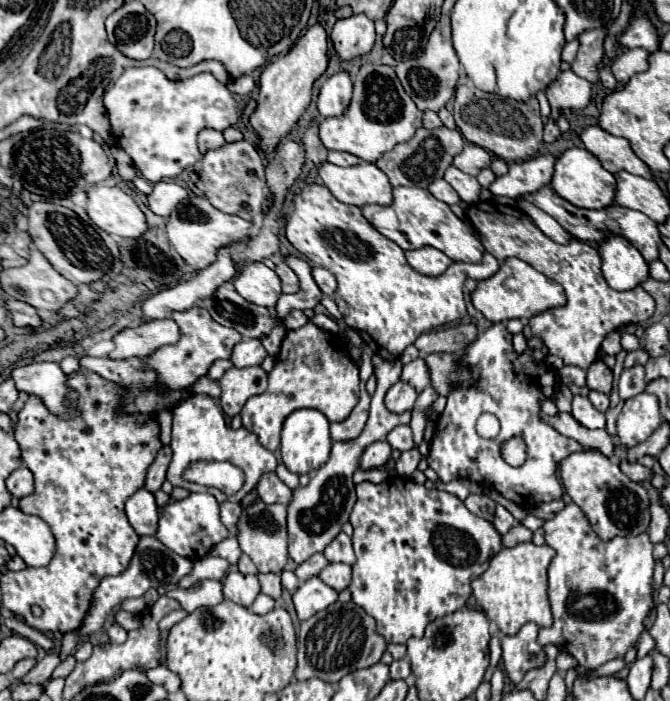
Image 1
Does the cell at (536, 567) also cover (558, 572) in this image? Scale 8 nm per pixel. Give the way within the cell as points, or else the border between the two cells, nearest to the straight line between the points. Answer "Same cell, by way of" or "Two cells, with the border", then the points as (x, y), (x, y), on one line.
Two cells, with the border (539, 627), (550, 628), (553, 624), (553, 614), (547, 593), (549, 582), (547, 571), (552, 558), (556, 555), (556, 551), (545, 543)

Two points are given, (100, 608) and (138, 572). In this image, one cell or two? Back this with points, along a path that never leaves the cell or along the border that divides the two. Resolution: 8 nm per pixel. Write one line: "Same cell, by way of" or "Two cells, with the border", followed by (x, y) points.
Same cell, by way of (120, 591)

